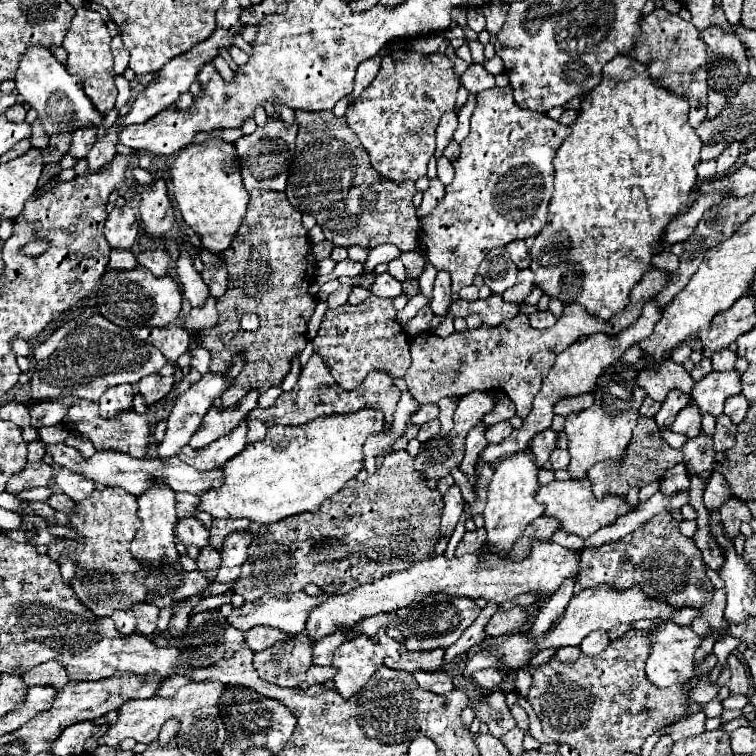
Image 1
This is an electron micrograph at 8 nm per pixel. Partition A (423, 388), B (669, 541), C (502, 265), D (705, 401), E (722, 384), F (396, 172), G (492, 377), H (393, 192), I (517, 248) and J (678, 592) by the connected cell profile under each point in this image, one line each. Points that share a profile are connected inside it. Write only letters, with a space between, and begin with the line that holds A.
A G
B J
C
D E
F
H
I

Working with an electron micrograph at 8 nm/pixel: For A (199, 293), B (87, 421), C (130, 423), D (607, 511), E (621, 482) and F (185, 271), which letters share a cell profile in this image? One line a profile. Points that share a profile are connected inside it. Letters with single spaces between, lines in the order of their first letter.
A F
B C
D
E

